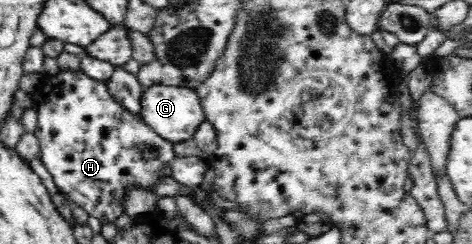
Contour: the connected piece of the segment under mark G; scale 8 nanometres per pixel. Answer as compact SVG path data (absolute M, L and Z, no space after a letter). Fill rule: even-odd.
M153 84L145 89L141 96L140 115L154 132L170 142L190 140L198 125L206 121L195 90L165 84Z

